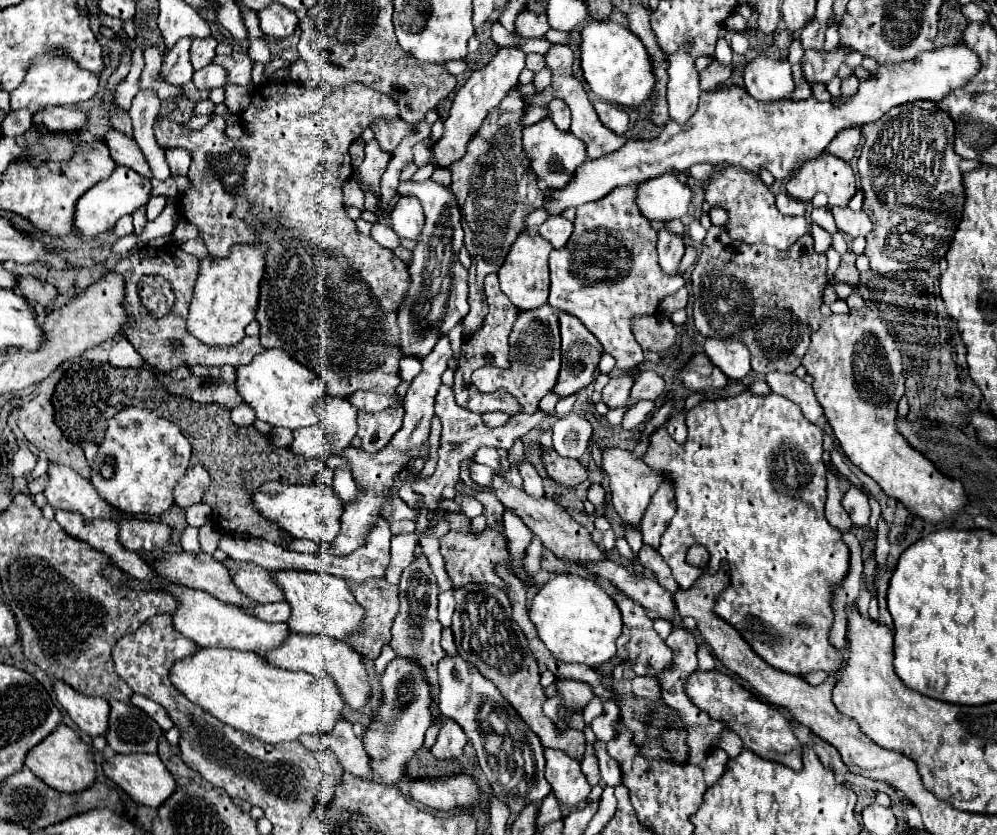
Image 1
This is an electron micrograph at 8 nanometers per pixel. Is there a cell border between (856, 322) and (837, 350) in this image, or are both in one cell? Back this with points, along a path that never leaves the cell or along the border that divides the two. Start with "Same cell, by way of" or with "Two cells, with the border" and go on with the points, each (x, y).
Same cell, by way of (851, 338)

